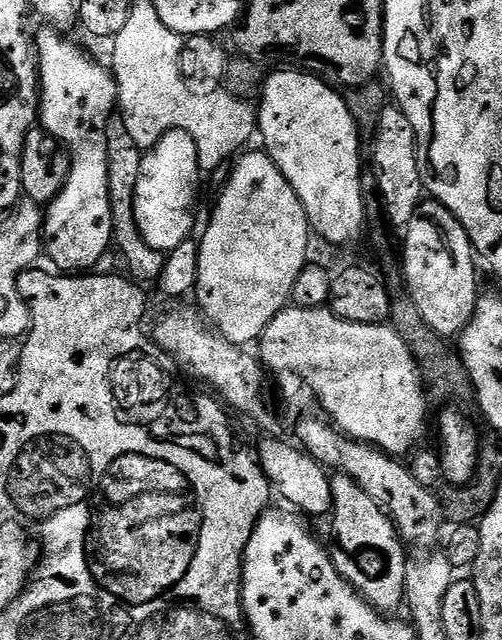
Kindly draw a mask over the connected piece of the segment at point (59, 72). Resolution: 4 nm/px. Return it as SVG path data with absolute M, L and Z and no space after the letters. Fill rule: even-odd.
M41 29L34 36L40 70L38 124L59 140L72 157L72 169L62 190L44 212L42 248L61 273L84 274L95 269L92 267L113 247L106 124L118 108L116 77L56 29Z

